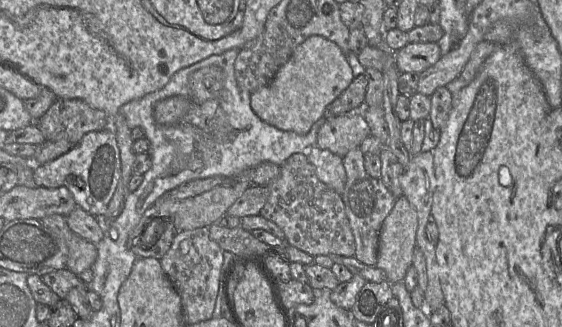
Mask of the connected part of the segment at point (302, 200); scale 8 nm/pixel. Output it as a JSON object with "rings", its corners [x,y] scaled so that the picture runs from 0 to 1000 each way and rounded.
{"rings":[[[541,468],[518,474],[500,508],[498,532],[479,563],[479,599],[463,657],[502,700],[511,740],[552,777],[632,780],[632,731],[607,596],[571,557]]]}

